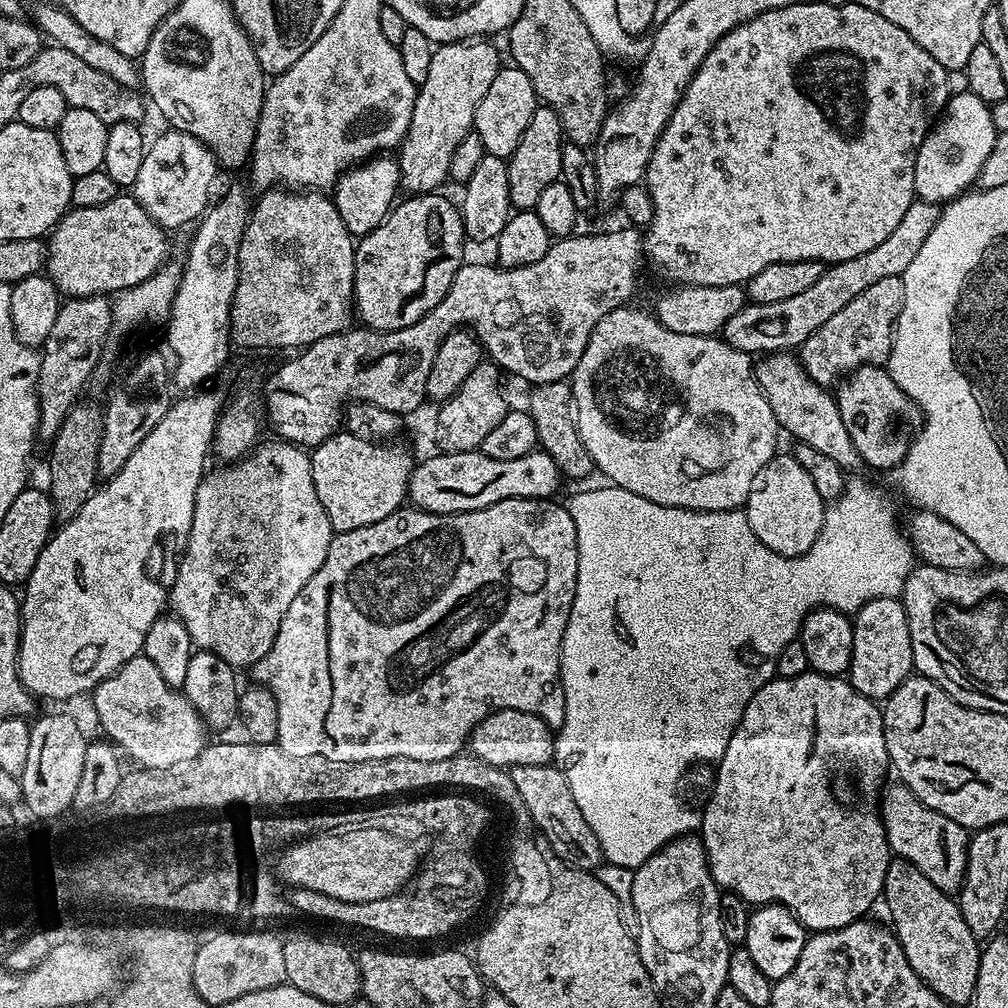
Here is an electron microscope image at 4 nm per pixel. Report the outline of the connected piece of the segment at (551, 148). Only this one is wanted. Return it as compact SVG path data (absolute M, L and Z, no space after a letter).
M547 106L537 107L530 118L530 126L522 134L518 146L507 157L508 185L510 186L510 202L513 209L535 209L542 190L560 179L562 170L562 150L566 143L564 127L560 124L560 115Z

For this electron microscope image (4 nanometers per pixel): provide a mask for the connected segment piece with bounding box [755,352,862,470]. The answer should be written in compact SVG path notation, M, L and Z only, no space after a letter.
M773 352L761 360L764 361L755 365L756 380L766 402L770 402L770 410L774 410L774 418L781 429L785 433L789 432L793 441L814 446L814 450L834 458L834 462L838 462L842 469L861 467L858 450L854 442L850 442L850 434L846 434L842 414L838 414L835 395L825 385L814 382L792 352Z

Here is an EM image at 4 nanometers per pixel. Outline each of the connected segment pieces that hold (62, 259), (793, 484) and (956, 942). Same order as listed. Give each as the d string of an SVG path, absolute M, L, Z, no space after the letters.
M132 194L115 196L106 206L72 208L49 235L46 275L64 298L125 292L166 263L170 256L168 236Z
M777 453L758 472L744 511L755 537L784 557L798 557L810 550L824 521L826 502L815 489L814 480L795 455Z
M899 858L889 859L886 878L884 879L884 891L882 904L888 907L888 916L892 919L891 931L896 933L896 941L902 946L906 954L906 962L934 990L934 994L941 996L950 1006L956 1004L967 1005L972 999L976 983L978 982L978 962L980 961L981 941L966 926L966 918L962 918L962 910L959 903L949 893L938 890L918 866Z

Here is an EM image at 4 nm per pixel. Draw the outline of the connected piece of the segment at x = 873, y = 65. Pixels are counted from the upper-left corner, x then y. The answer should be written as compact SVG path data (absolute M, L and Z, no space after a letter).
M797 2L794 6L782 6L781 8L766 10L754 18L750 18L746 23L740 24L734 30L730 30L710 50L710 54L706 54L704 61L698 66L694 78L688 83L688 89L684 91L683 98L678 102L678 106L666 126L666 130L662 130L662 134L658 138L658 146L654 146L650 166L643 178L643 183L654 202L652 221L647 224L646 231L643 233L647 263L661 268L665 278L672 280L668 282L676 286L682 284L744 286L747 285L750 278L754 278L754 274L758 274L758 270L766 270L766 266L774 266L774 262L819 260L821 264L827 266L846 262L846 258L858 258L858 254L866 254L866 250L874 250L874 246L886 242L886 238L890 238L890 234L894 234L894 226L898 226L898 222L902 222L902 214L906 214L906 210L910 210L912 201L917 199L916 187L914 186L914 162L922 142L927 138L932 125L936 123L948 102L947 74L948 69L938 62L934 62L934 58L930 58L930 54L926 54L926 50L922 50L922 46L918 46L918 42L914 42L914 38L910 38L910 34L906 34L906 30L902 30L902 26L894 26L894 22L882 18L882 14L878 14L874 10L866 10L866 6L858 6L855 2L848 2L848 4L804 4L804 2Z

